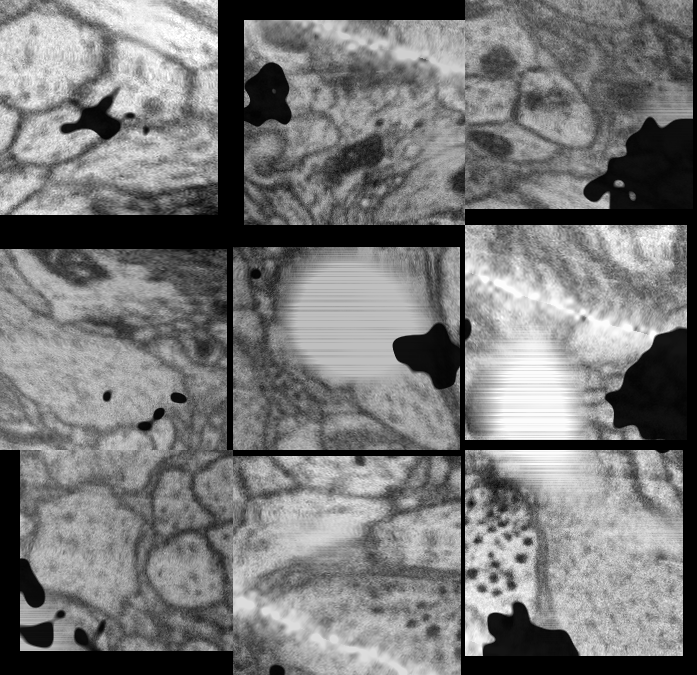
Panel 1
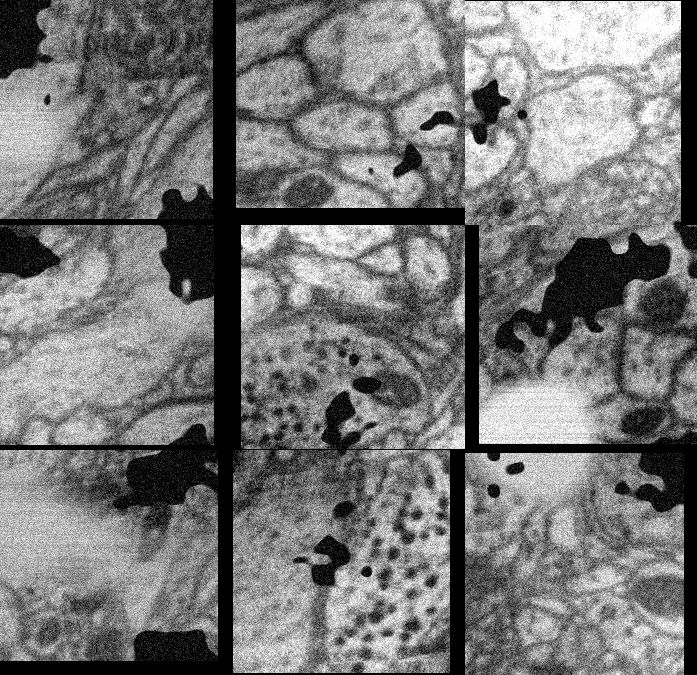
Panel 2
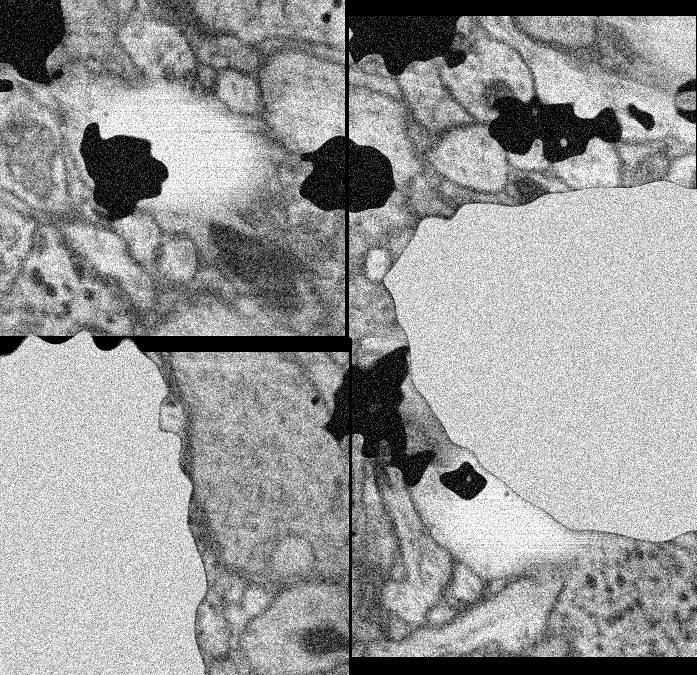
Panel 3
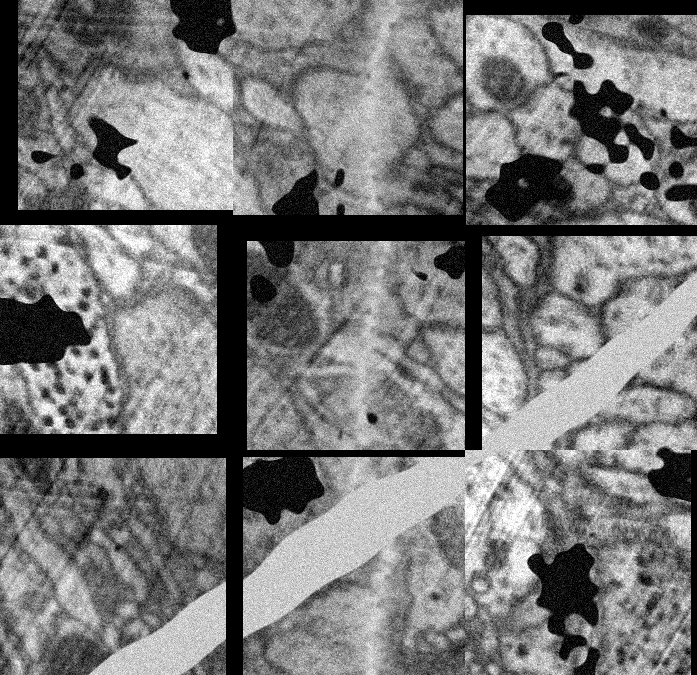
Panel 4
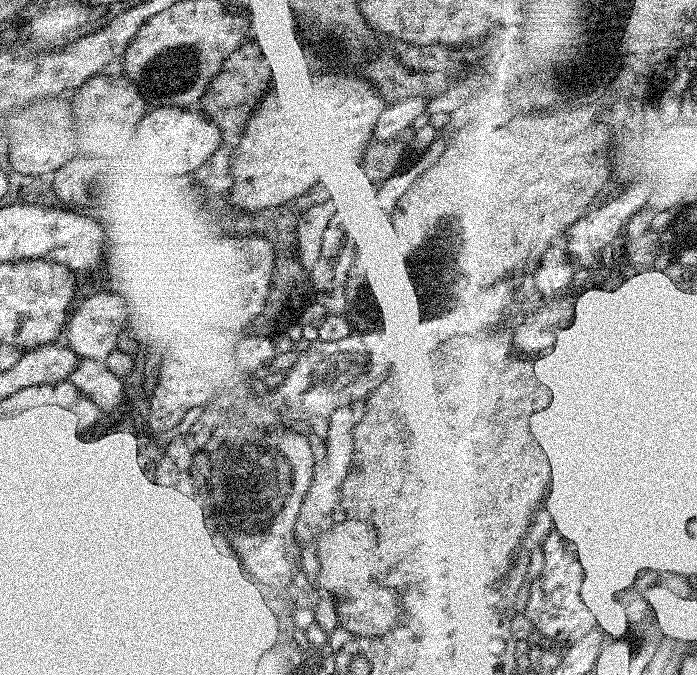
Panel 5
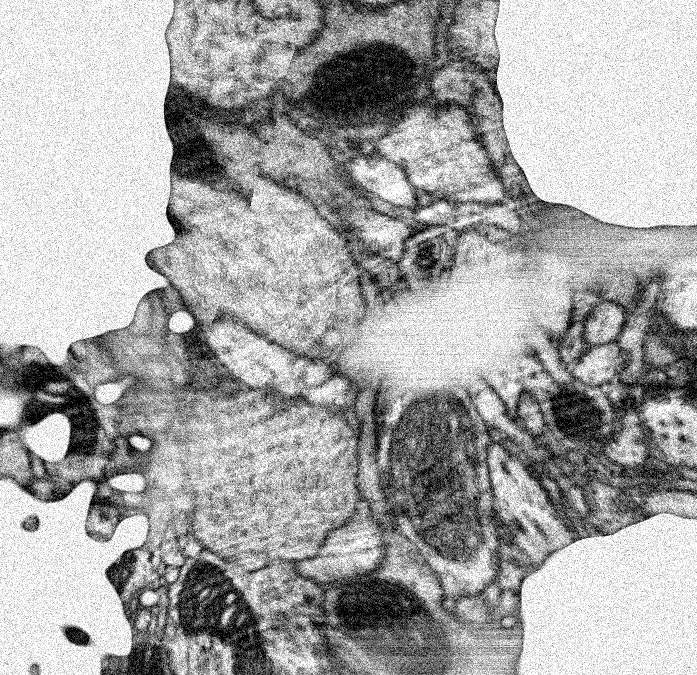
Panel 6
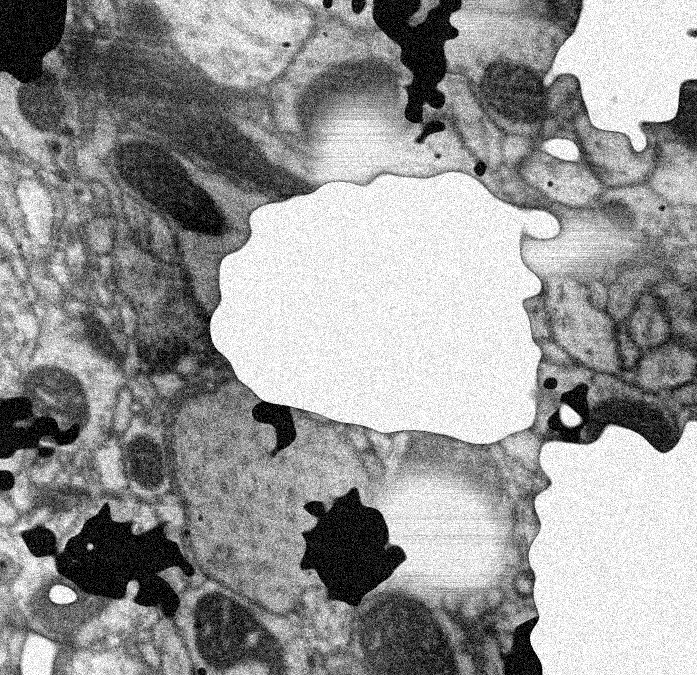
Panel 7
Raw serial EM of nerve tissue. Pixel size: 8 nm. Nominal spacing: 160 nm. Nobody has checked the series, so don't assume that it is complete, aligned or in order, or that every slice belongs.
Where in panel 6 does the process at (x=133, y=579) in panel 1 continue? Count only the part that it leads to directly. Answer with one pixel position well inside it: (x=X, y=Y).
(x=442, y=156)

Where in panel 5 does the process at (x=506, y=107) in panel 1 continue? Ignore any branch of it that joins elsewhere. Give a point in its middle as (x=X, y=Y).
(x=106, y=108)

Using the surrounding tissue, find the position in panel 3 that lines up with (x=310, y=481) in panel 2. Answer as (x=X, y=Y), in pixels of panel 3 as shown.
(x=165, y=288)

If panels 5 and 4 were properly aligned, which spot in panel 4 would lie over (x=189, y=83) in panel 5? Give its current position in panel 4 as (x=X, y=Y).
(x=488, y=94)

